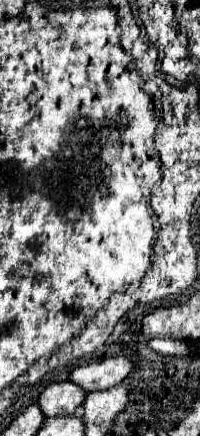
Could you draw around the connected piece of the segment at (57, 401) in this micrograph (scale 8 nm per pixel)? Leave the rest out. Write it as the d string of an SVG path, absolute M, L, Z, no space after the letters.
M54 382L40 394L40 408L46 414L46 418L52 416L66 416L74 414L76 408L84 404L86 390L76 386L74 382Z

